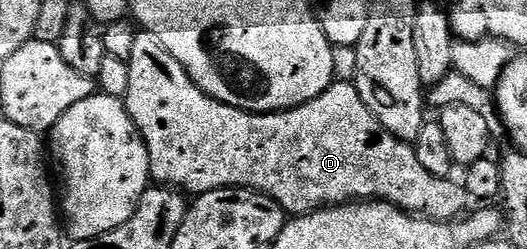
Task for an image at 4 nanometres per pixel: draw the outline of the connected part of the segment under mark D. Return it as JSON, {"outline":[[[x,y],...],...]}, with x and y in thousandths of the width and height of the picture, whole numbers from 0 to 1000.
{"outline":[[[264,120],[258,165],[250,165],[250,213],[241,249],[241,269],[243,357],[235,410],[250,486],[262,506],[262,526],[277,570],[281,631],[285,635],[285,715],[294,739],[326,751],[368,791],[427,751],[471,751],[478,767],[490,767],[495,783],[522,799],[535,827],[545,867],[550,871],[583,863],[586,847],[603,847],[609,831],[638,831],[645,815],[723,807],[757,831],[761,847],[774,847],[782,863],[799,863],[810,880],[860,888],[882,867],[894,827],[896,803],[886,783],[882,747],[875,731],[861,735],[860,715],[829,719],[825,703],[812,695],[812,679],[805,679],[805,663],[797,663],[797,631],[789,631],[786,590],[769,574],[763,558],[753,558],[736,518],[729,518],[729,502],[721,502],[721,486],[702,450],[698,422],[691,422],[691,406],[679,361],[672,353],[670,329],[638,325],[615,373],[607,373],[607,390],[600,390],[567,430],[556,430],[552,446],[524,446],[510,462],[486,462],[448,438],[440,422],[425,422],[398,382],[391,382],[368,337],[364,309],[357,309],[349,261],[342,261],[342,245],[334,245],[334,229],[326,229],[326,213],[319,213],[319,197],[311,197],[311,181],[304,181],[304,165],[296,165],[296,149],[279,124]]]}

